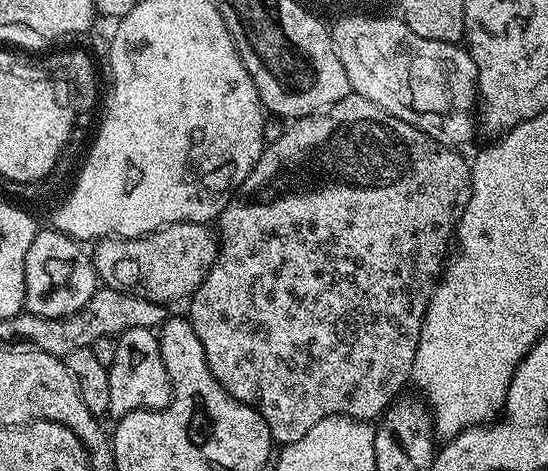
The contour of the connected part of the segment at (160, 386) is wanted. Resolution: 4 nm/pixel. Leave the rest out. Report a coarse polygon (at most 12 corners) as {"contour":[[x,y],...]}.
{"contour":[[158,333],[114,339],[107,414],[164,410],[171,381]]}

